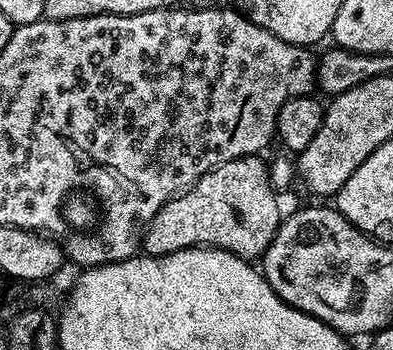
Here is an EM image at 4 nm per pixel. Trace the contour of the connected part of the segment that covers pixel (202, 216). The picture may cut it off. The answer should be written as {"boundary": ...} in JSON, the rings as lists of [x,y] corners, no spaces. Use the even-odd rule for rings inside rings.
{"boundary":[[[255,155],[224,163],[205,173],[199,181],[194,182],[190,188],[183,189],[177,197],[171,197],[164,207],[160,207],[160,211],[156,211],[156,215],[146,226],[141,248],[152,257],[163,257],[181,249],[205,247],[222,249],[243,259],[261,258],[280,224],[280,211],[270,205],[271,199],[265,190],[268,186],[268,169],[264,163],[262,166],[262,159]]]}

